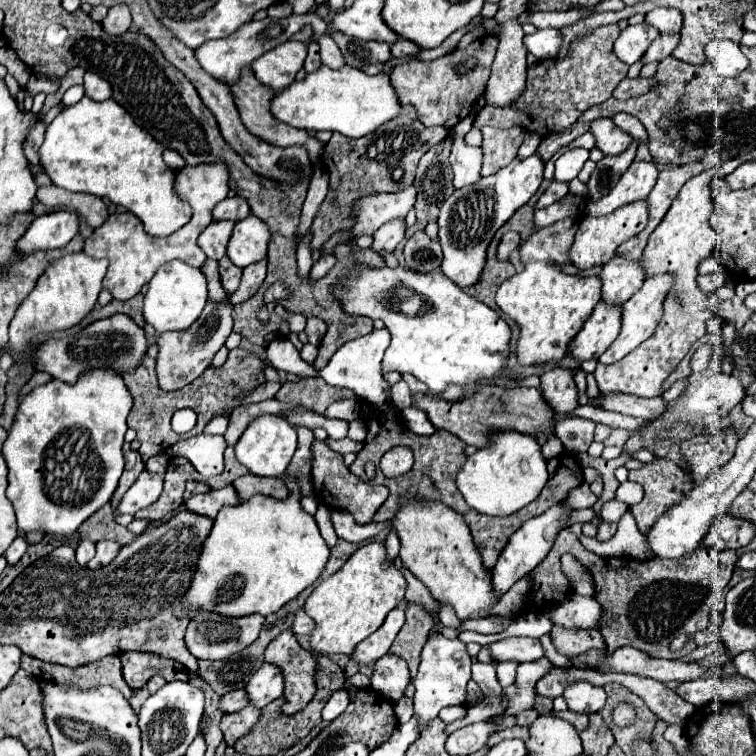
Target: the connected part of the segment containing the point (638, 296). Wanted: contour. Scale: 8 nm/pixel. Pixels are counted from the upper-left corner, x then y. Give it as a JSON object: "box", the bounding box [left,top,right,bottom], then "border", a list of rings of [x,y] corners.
{"box":[598,274,672,364],"border":[[[670,274],[652,276],[652,278],[648,278],[640,286],[640,290],[628,302],[624,302],[624,306],[622,306],[622,328],[620,328],[620,334],[610,344],[610,348],[598,358],[600,364],[614,364],[614,362],[622,360],[626,354],[630,354],[630,350],[634,350],[636,346],[640,346],[646,338],[650,338],[654,334],[654,330],[656,330],[656,326],[658,326],[658,322],[662,318],[662,302],[664,302],[670,286],[672,286],[672,276]]]}

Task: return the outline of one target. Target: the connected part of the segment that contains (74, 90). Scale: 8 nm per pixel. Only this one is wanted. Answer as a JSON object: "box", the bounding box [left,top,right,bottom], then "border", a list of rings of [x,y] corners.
{"box":[62,86,84,106],"border":[[[72,86],[72,88],[66,90],[66,94],[64,94],[64,98],[62,98],[62,104],[64,104],[64,106],[76,104],[82,96],[84,96],[84,88],[82,88],[82,86]]]}

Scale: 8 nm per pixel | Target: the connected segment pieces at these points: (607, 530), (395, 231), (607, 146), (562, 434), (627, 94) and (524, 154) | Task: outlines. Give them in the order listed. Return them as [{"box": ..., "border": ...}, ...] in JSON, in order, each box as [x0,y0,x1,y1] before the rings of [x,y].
[{"box":[598,522,616,542],"border":[[[600,522],[598,526],[598,540],[606,542],[616,534],[616,524],[614,522]]]},{"box":[372,222,406,250],"border":[[[386,222],[384,226],[380,226],[380,230],[376,230],[372,250],[394,250],[404,238],[404,232],[406,222]]]},{"box":[590,118,634,156],"border":[[[610,118],[594,120],[590,132],[596,136],[596,148],[602,150],[604,156],[622,154],[634,140],[630,134],[622,132],[620,128],[616,128]]]},{"box":[556,416,595,454],"border":[[[565,416],[556,426],[556,436],[568,452],[582,454],[592,444],[595,426],[592,420]]]},{"box":[612,76,658,100],"border":[[[652,76],[652,78],[624,78],[616,90],[612,92],[612,96],[616,100],[628,100],[628,98],[636,98],[640,94],[646,94],[648,90],[656,88],[658,86],[658,80]]]},{"box":[518,132,542,158],"border":[[[526,132],[526,134],[524,134],[524,142],[522,142],[520,150],[518,150],[518,158],[528,158],[528,156],[532,156],[532,154],[536,152],[540,140],[542,140],[542,138],[540,138],[538,134]]]}]

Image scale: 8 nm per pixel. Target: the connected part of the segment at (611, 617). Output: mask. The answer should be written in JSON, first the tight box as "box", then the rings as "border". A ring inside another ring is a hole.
{"box":[524,530,736,660],"border":[[[562,530],[560,538],[556,540],[556,546],[552,546],[546,560],[532,572],[530,576],[530,594],[524,598],[524,610],[552,610],[556,604],[556,592],[568,590],[570,580],[560,570],[560,556],[572,554],[590,574],[594,582],[594,596],[602,604],[604,614],[600,621],[604,621],[605,613],[608,615],[608,624],[599,624],[599,631],[604,637],[607,651],[612,653],[616,648],[632,646],[636,650],[642,650],[644,654],[652,658],[668,658],[678,660],[688,656],[696,644],[692,642],[692,636],[698,630],[706,630],[710,620],[710,606],[714,602],[714,596],[722,592],[734,572],[736,552],[734,550],[712,550],[712,548],[700,548],[692,554],[680,558],[680,560],[632,560],[632,558],[602,558],[596,556],[578,542],[576,534],[572,530]],[[698,564],[698,566],[694,566]],[[686,634],[688,642],[682,650],[672,652],[670,642]]]}

